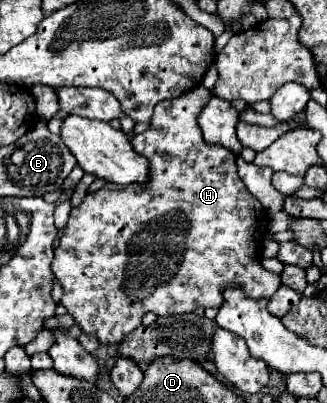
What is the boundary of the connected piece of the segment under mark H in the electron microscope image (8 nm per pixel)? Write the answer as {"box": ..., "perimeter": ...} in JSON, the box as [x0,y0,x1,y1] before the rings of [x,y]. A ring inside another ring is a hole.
{"box":[52,86,280,346],"perimeter":[[[196,86],[194,90],[190,90],[188,94],[182,94],[180,98],[172,98],[172,100],[164,100],[158,102],[154,108],[154,116],[150,122],[150,128],[144,134],[136,134],[132,138],[132,146],[138,154],[146,156],[150,160],[150,176],[146,184],[128,184],[128,186],[116,186],[116,184],[104,184],[98,192],[94,194],[86,194],[86,198],[82,200],[82,204],[78,208],[74,208],[70,212],[70,220],[68,226],[64,230],[64,236],[60,238],[60,246],[54,252],[54,260],[52,260],[52,272],[56,276],[56,280],[62,284],[64,288],[64,296],[60,300],[60,304],[68,310],[68,314],[74,316],[76,324],[86,332],[86,334],[94,334],[100,338],[102,344],[106,346],[114,346],[118,344],[128,332],[132,332],[134,328],[140,326],[142,316],[146,312],[154,312],[158,316],[170,316],[170,314],[182,314],[182,312],[194,312],[196,308],[210,308],[216,306],[220,308],[224,298],[222,292],[230,286],[240,286],[244,290],[244,294],[252,296],[252,298],[264,298],[264,296],[272,296],[278,288],[280,288],[280,276],[272,274],[268,270],[262,268],[260,264],[260,246],[264,240],[264,234],[268,232],[268,218],[266,212],[262,208],[262,204],[258,202],[258,198],[250,198],[238,172],[236,172],[236,158],[222,146],[208,146],[202,138],[202,130],[198,126],[198,114],[202,110],[204,104],[208,104],[208,98],[212,96],[212,92],[206,86]]]}

